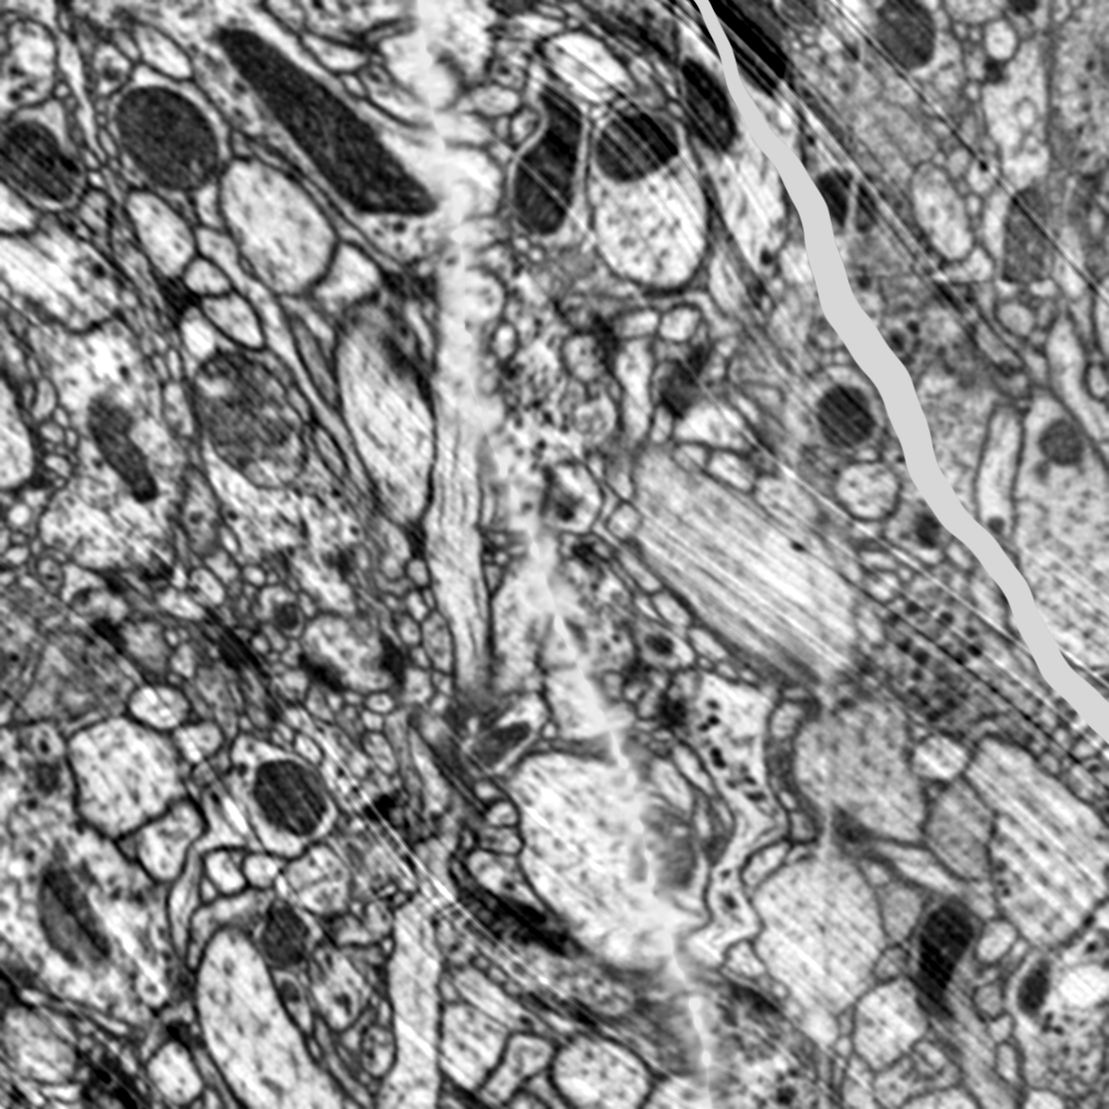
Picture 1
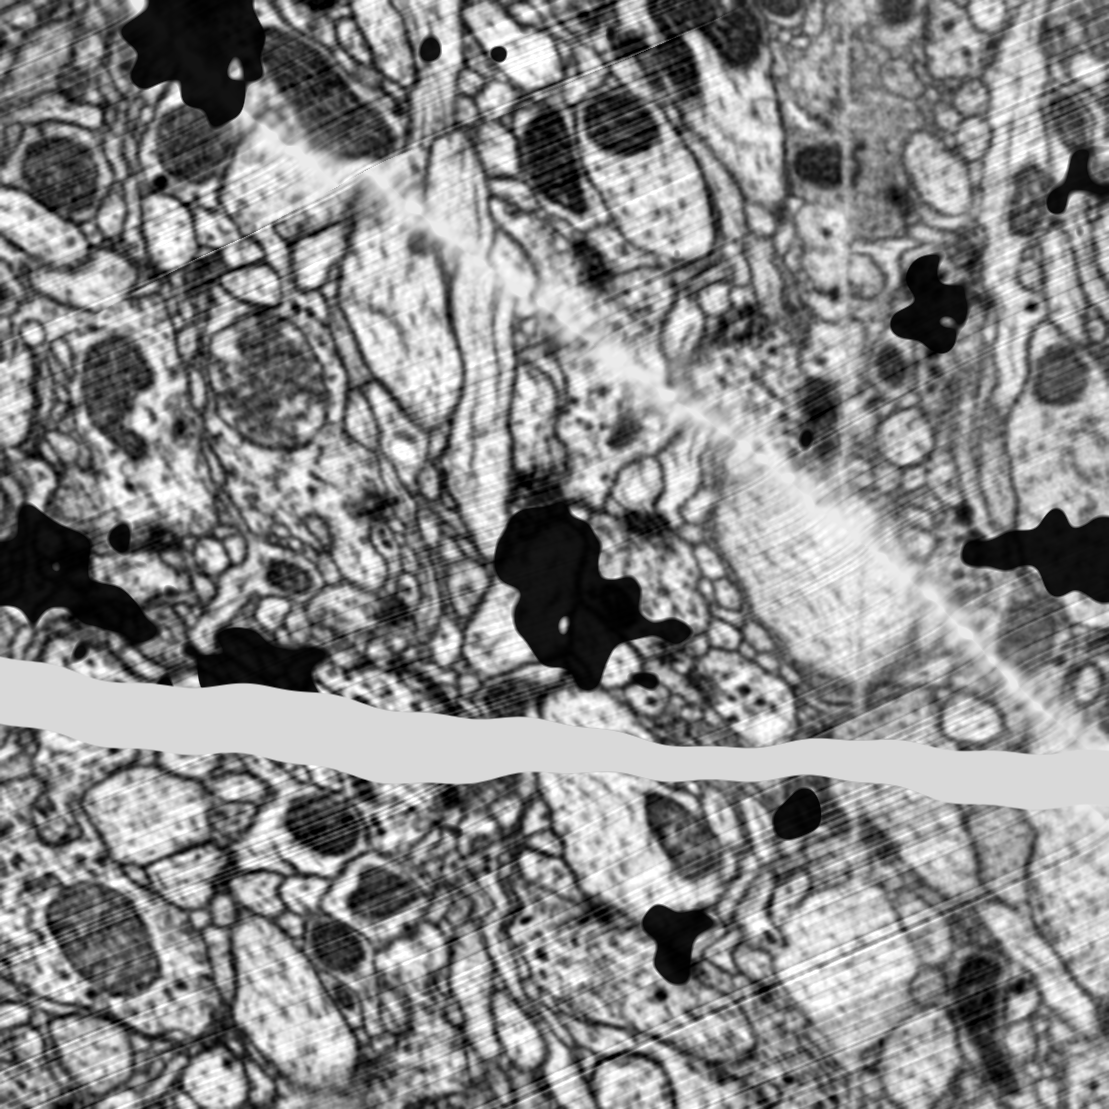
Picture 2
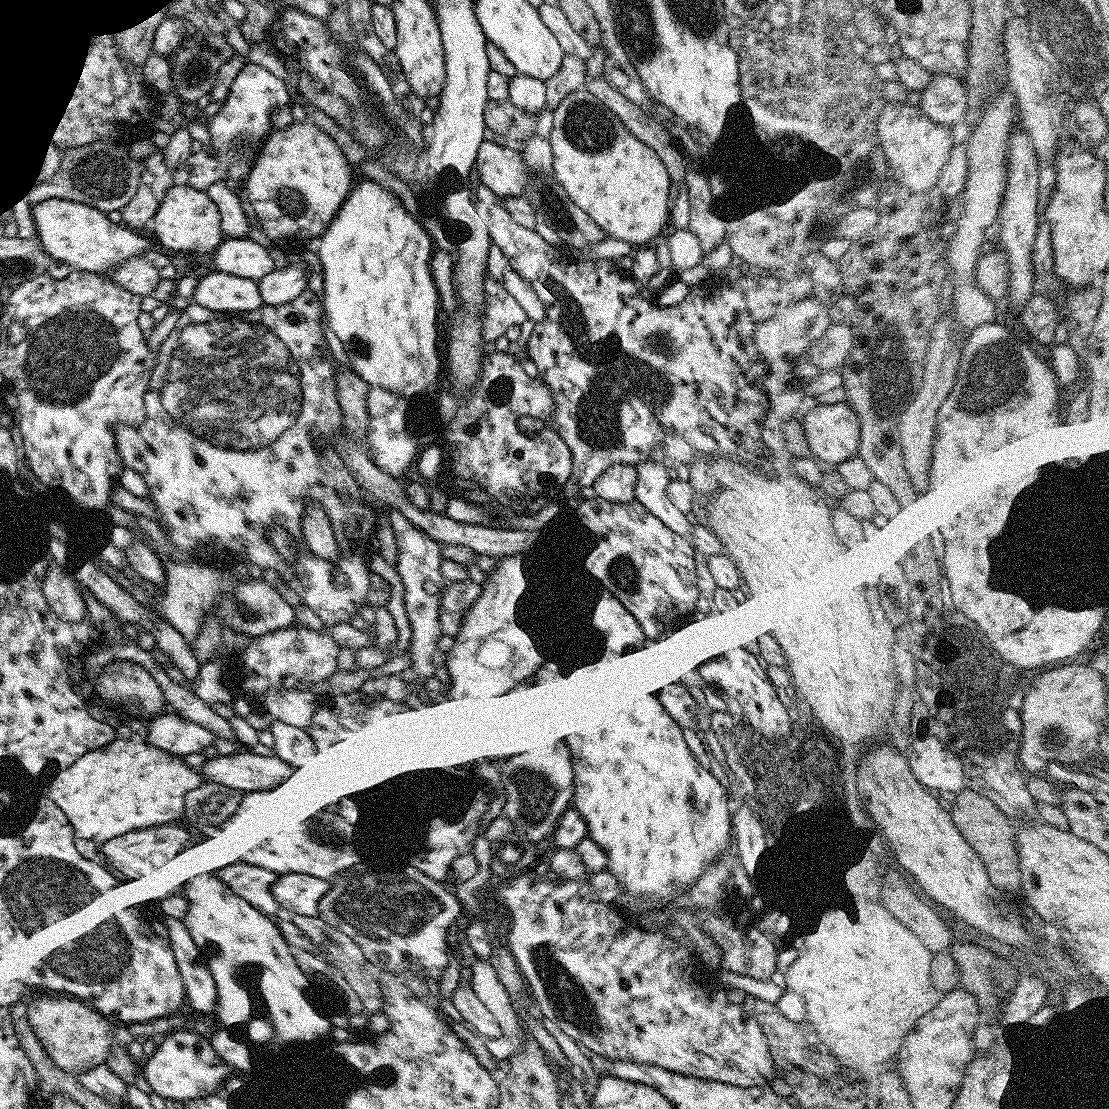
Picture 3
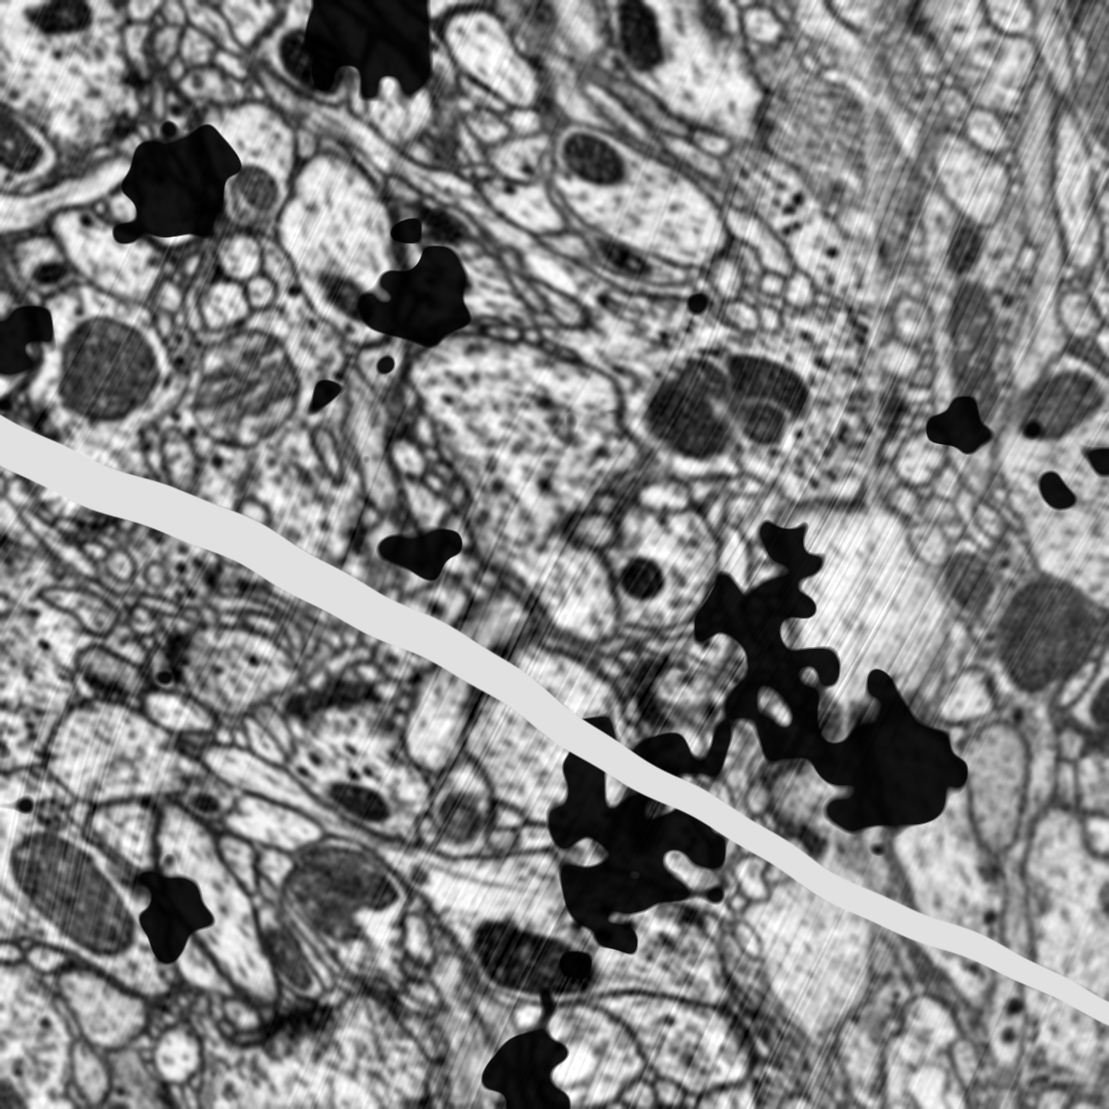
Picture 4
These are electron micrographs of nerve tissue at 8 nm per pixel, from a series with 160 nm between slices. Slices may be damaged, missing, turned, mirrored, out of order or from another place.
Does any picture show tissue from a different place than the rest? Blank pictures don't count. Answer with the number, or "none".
none

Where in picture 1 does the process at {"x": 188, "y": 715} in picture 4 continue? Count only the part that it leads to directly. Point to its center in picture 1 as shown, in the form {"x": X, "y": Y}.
{"x": 162, "y": 706}

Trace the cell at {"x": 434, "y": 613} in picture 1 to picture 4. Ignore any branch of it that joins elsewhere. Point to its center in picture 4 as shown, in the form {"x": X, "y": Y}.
{"x": 401, "y": 659}

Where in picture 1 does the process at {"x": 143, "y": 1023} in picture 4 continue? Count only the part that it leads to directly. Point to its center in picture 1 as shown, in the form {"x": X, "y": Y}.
{"x": 45, "y": 1046}

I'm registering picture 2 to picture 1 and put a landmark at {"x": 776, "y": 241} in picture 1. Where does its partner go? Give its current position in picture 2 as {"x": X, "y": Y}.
{"x": 797, "y": 220}

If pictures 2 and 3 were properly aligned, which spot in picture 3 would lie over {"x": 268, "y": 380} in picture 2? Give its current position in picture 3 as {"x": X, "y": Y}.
{"x": 230, "y": 374}

